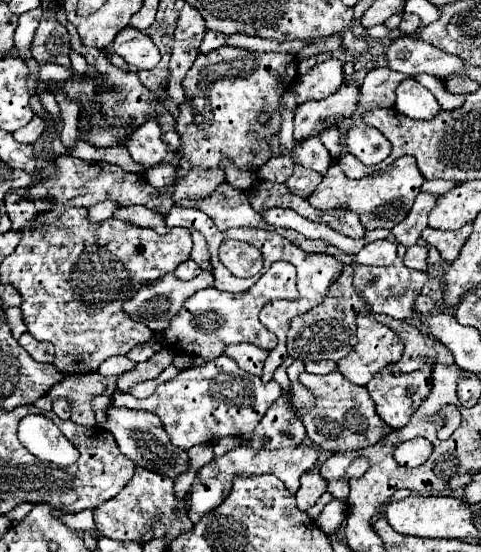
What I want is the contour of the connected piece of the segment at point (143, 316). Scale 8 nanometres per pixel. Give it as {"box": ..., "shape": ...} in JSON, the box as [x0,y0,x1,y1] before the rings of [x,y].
{"box":[123,271,213,331],"shape":[[[203,271],[201,275],[197,275],[191,281],[181,281],[173,273],[167,273],[167,275],[159,277],[155,283],[143,285],[127,303],[123,303],[123,311],[127,311],[127,315],[131,319],[135,319],[137,323],[147,325],[151,331],[163,331],[169,325],[169,321],[177,315],[177,311],[181,309],[181,305],[193,293],[197,293],[199,289],[205,289],[205,287],[213,287],[213,275],[211,275],[211,271]]]}

